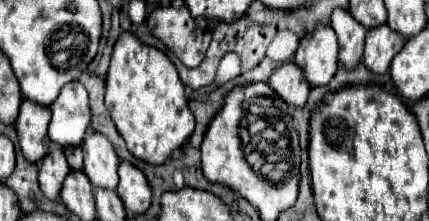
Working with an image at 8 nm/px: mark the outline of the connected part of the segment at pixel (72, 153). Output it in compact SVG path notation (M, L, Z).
M66 146L64 156L66 156L70 168L76 168L76 170L82 168L82 150L80 150L80 146Z

